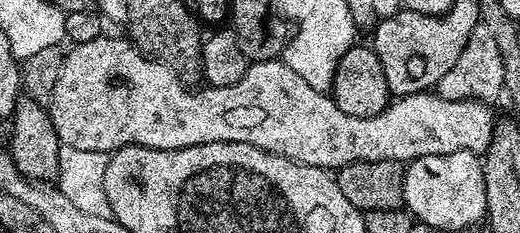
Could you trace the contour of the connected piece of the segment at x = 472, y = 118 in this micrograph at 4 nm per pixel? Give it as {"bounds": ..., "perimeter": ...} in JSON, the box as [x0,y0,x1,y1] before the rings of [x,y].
{"bounds":[48,34,496,170],"perimeter":[[[103,34],[92,42],[73,45],[66,52],[56,90],[52,90],[48,105],[52,126],[56,126],[58,139],[68,146],[76,146],[76,150],[109,154],[129,144],[176,150],[200,146],[204,142],[244,142],[265,152],[280,154],[297,164],[337,170],[352,162],[409,162],[421,156],[443,156],[453,152],[482,154],[492,142],[496,116],[490,109],[493,107],[480,100],[449,100],[433,91],[417,92],[397,97],[372,118],[356,118],[344,114],[327,93],[308,86],[308,82],[281,59],[253,61],[236,86],[201,86],[193,92],[190,89],[193,87],[175,76],[170,65],[151,60],[129,39],[109,40],[108,36]]]}

